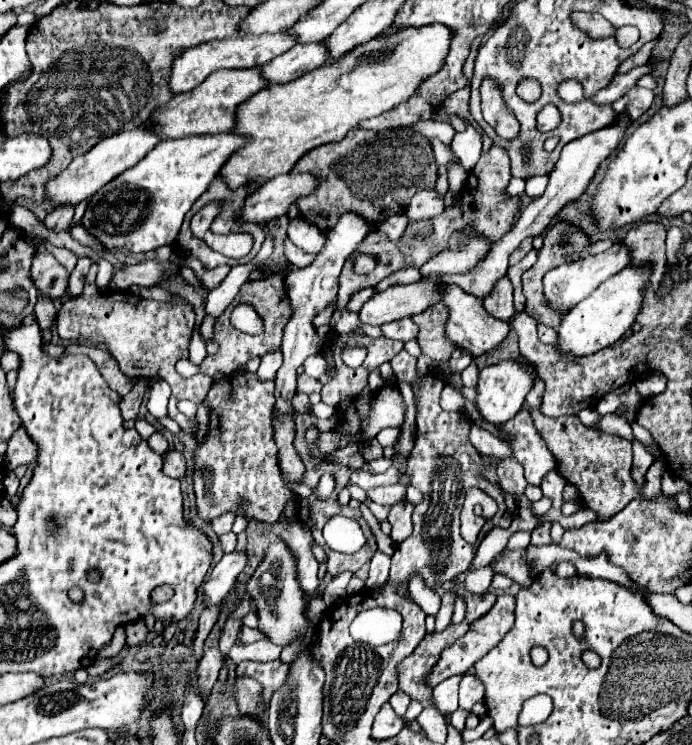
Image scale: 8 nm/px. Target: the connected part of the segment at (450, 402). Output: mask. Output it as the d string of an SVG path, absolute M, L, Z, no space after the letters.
M446 384L440 396L440 406L444 410L460 410L462 412L464 404L466 404L466 398L452 384Z

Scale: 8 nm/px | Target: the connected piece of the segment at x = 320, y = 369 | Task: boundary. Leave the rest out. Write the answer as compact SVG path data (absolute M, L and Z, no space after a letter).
M322 354L308 356L308 360L304 362L304 372L306 372L310 378L320 378L320 376L326 372L326 362L324 362Z

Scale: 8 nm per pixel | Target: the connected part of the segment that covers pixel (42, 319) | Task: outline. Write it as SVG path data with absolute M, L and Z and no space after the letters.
M38 292L38 302L34 306L34 314L36 314L36 322L42 330L52 326L54 316L56 316L56 308L54 308L54 302L48 300L48 296L44 296L42 292Z

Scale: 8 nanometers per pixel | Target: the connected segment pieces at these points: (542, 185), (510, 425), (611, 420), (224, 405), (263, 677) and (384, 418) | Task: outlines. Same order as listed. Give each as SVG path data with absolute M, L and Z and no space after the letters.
M532 176L526 180L526 196L528 198L538 198L544 194L548 184L548 176Z
M518 412L512 420L502 424L500 430L512 434L512 458L524 466L526 481L539 486L546 472L556 466L556 460L552 452L548 452L542 436L536 432L530 412Z
M616 414L602 416L602 420L600 420L600 424L596 428L602 430L602 432L608 432L608 434L620 434L626 440L636 440L634 434L632 434L632 428L628 426L628 422L624 418L616 416Z
M238 372L226 376L212 384L204 400L210 406L208 434L194 452L194 494L198 518L212 522L214 518L234 512L236 516L246 516L262 524L280 522L282 508L288 500L288 488L284 488L280 478L280 468L276 460L276 442L272 436L272 404L274 404L274 382L260 380L256 372Z
M280 660L274 662L242 662L238 664L236 672L240 676L250 676L254 680L258 680L264 686L264 700L266 704L270 702L274 690L278 690L288 674L288 664L282 664Z
M386 386L376 394L376 402L372 404L370 416L362 420L362 428L354 436L344 436L338 444L338 448L344 448L354 442L368 442L372 440L380 430L388 427L400 427L404 424L404 412L406 402L400 394L400 390Z

